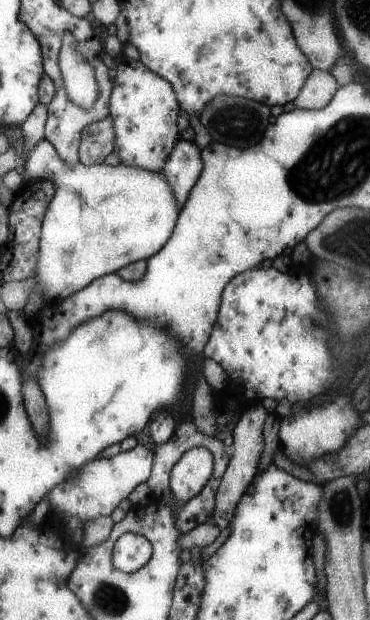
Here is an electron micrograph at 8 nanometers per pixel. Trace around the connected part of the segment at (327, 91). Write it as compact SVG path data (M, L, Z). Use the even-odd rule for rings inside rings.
M313 68L296 100L293 100L294 106L304 110L320 109L332 100L338 87L339 84L330 71Z

